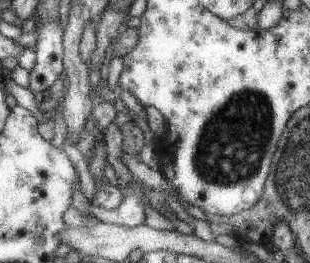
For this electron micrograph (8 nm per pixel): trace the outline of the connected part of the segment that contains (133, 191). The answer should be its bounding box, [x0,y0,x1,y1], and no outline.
[89,178,145,227]

